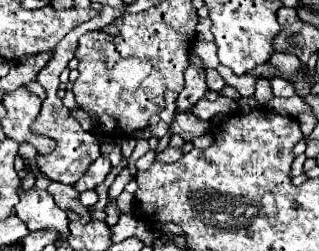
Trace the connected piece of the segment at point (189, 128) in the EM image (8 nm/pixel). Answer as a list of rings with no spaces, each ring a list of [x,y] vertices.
[[[179,112],[179,114],[175,114],[175,118],[173,118],[171,126],[169,126],[169,132],[171,134],[179,134],[185,142],[193,140],[195,136],[205,134],[207,130],[209,130],[209,122],[199,120],[191,112]]]

